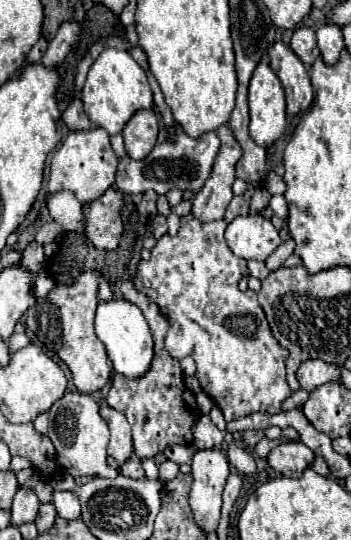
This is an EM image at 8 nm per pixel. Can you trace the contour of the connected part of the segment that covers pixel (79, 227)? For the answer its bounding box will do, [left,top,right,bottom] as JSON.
[47,190,85,232]

